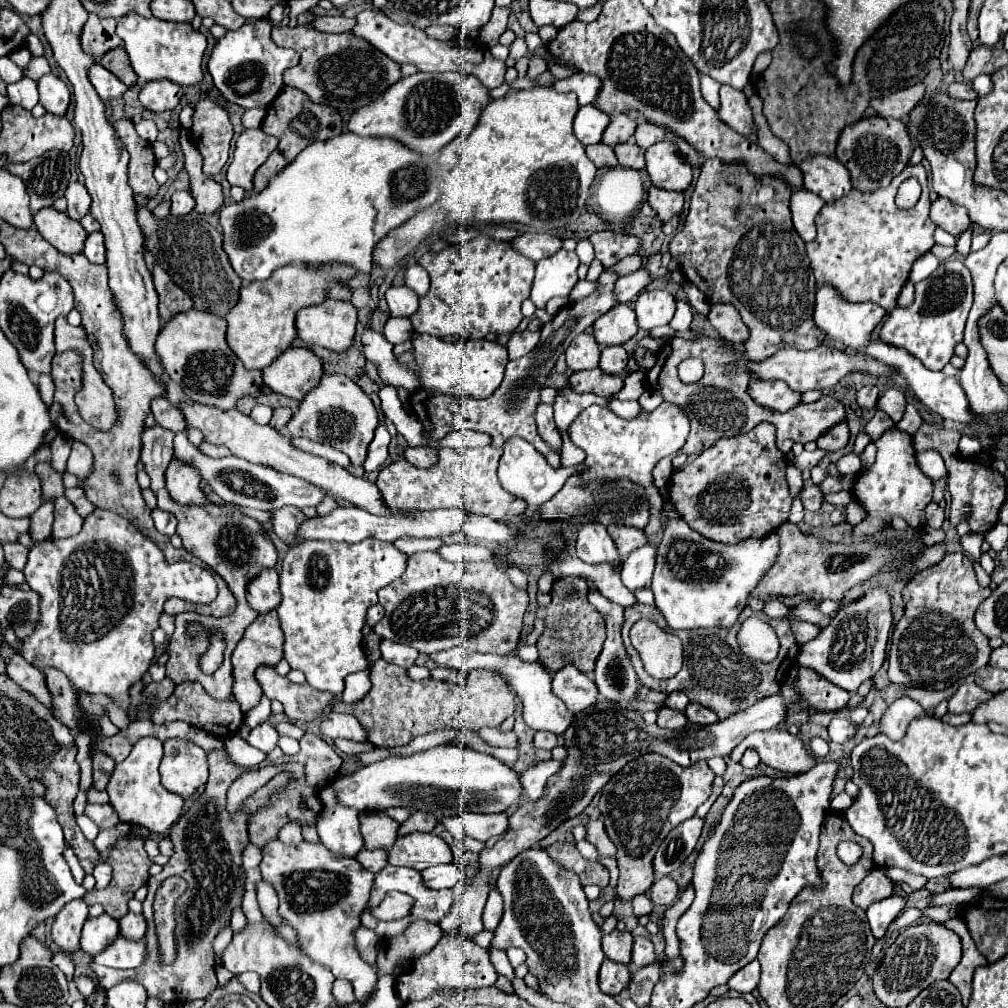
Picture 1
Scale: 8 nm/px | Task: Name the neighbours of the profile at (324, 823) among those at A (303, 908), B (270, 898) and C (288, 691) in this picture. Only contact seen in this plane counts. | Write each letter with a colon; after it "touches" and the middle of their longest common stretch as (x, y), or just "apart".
A: touches (334, 852)
B: apart
C: apart

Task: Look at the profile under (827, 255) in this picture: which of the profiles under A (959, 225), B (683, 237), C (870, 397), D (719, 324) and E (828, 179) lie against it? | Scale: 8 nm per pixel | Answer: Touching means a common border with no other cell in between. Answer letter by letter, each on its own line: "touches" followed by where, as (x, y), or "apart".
A: touches (929, 216)
B: touches (809, 264)
C: apart
D: apart
E: touches (840, 198)

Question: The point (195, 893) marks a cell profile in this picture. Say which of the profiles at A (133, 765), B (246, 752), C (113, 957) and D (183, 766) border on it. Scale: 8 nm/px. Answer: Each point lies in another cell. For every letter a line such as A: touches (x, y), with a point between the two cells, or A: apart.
A: touches (173, 823)
B: touches (232, 759)
C: touches (126, 968)
D: touches (206, 767)

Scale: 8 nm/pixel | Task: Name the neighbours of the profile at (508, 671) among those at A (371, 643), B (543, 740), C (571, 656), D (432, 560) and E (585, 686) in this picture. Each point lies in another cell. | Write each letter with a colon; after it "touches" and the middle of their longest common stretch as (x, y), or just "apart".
A: apart
B: touches (549, 731)
C: touches (543, 664)
D: touches (472, 651)
E: touches (560, 698)

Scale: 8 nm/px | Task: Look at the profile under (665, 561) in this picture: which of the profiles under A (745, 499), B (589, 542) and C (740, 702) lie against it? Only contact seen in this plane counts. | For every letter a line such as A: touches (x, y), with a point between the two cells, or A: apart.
A: touches (718, 539)
B: apart
C: touches (703, 628)

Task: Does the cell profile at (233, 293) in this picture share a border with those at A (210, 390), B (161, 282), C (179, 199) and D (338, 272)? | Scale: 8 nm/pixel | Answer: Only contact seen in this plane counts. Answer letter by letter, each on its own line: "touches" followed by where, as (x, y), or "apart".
A: touches (209, 312)
B: touches (175, 283)
C: touches (181, 214)
D: touches (235, 303)

